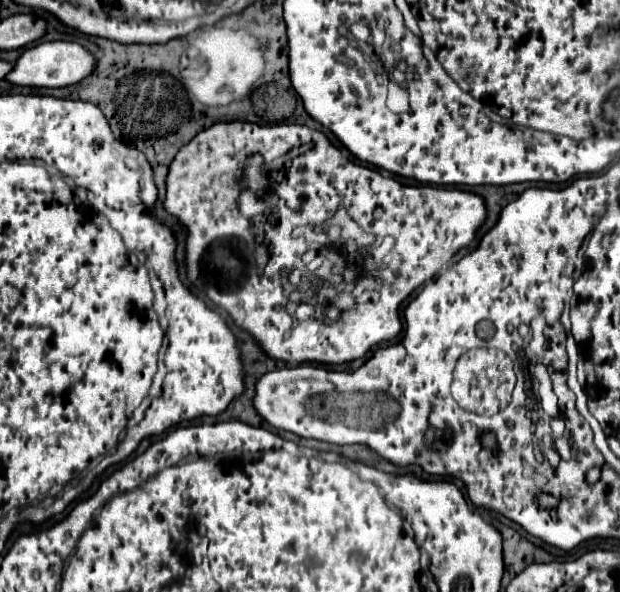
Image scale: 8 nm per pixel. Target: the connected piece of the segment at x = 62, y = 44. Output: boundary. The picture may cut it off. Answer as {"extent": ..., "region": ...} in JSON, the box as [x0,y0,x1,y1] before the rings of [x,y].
{"extent":[7,41,93,89],"region":[[[51,41],[27,49],[15,63],[13,71],[7,75],[7,81],[23,87],[55,89],[55,87],[67,87],[79,83],[81,79],[85,79],[85,75],[89,75],[89,71],[93,71],[93,53],[89,53],[83,45],[69,41]]]}

